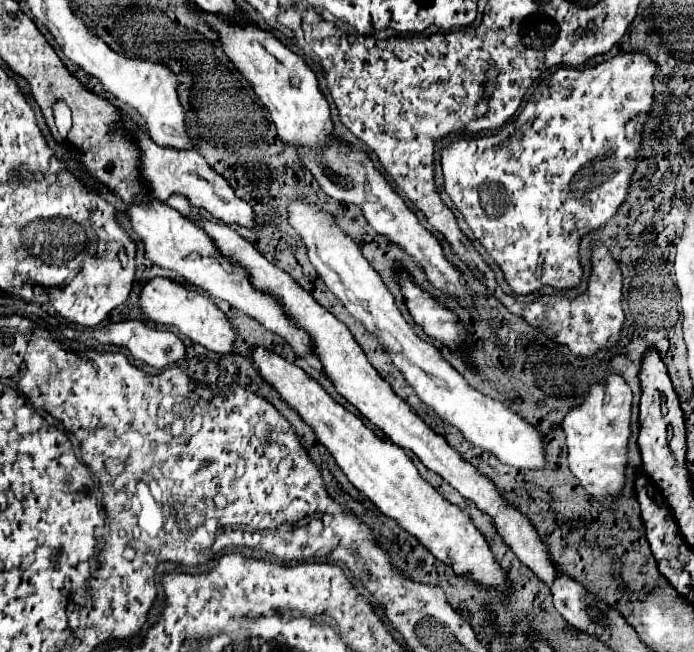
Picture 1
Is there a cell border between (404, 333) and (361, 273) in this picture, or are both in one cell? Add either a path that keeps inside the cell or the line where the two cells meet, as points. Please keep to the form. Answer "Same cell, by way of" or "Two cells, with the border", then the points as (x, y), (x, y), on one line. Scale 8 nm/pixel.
Same cell, by way of (398, 331), (374, 303)

